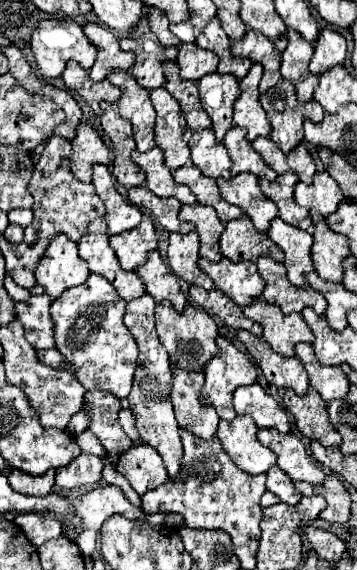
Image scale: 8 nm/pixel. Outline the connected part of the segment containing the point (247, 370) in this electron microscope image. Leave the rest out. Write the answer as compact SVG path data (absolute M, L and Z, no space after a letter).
M218 338L218 346L220 346L220 354L216 354L204 368L204 374L206 374L206 382L202 386L202 392L200 392L200 400L202 404L206 406L212 406L216 408L218 416L224 418L224 420L234 420L236 418L236 412L234 412L234 406L232 406L232 394L236 388L240 386L250 386L256 382L256 376L258 376L258 368L254 366L254 362L250 360L248 354L240 352L232 342L228 342L226 338Z

